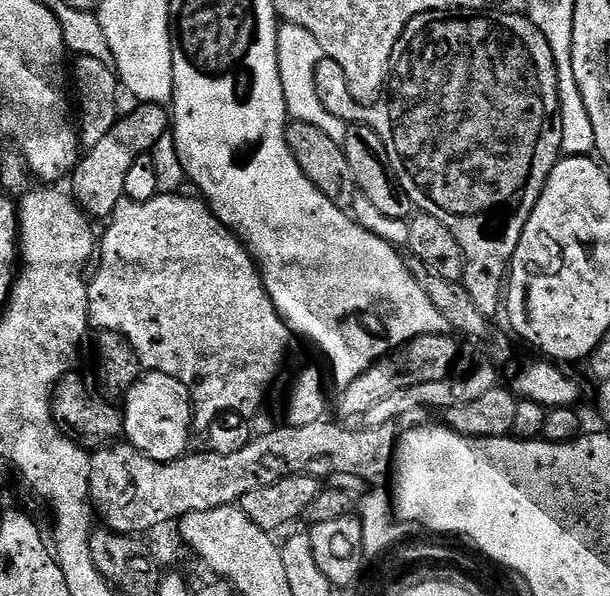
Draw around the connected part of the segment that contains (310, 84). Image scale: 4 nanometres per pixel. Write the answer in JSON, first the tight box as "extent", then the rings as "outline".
{"extent":[277,24,348,143],"outline":[[[280,24],[277,35],[277,63],[288,114],[294,120],[313,123],[313,127],[321,127],[321,131],[325,131],[329,139],[341,143],[347,134],[348,122],[342,121],[337,114],[327,110],[326,103],[319,98],[319,85],[315,82],[315,72],[319,69],[319,61],[323,60],[322,47],[317,43],[317,39],[313,39],[313,35],[309,35],[309,31],[305,31],[305,27]]]}

